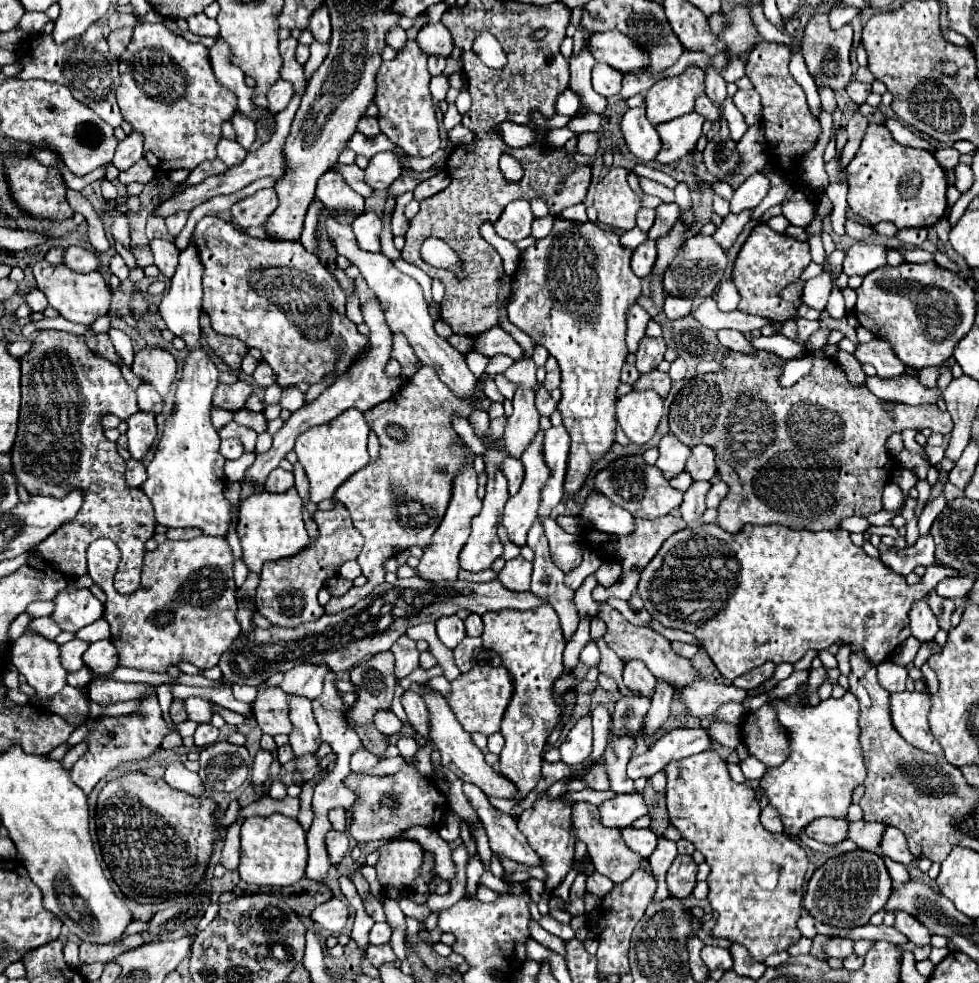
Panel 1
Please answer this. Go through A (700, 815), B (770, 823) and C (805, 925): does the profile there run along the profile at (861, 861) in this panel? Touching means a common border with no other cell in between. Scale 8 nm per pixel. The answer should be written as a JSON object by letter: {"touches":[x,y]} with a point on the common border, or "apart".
{"A":{"touches":[802,902]},"B":"apart","C":{"touches":[811,915]}}

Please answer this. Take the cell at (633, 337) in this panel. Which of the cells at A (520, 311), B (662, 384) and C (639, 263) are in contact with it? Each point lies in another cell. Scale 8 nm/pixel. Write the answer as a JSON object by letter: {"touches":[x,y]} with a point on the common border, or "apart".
{"A":{"touches":[626,325]},"B":"apart","C":"apart"}

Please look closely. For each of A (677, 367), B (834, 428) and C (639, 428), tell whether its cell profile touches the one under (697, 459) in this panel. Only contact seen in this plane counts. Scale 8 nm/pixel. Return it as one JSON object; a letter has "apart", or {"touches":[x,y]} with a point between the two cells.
{"A":"apart","B":{"touches":[715,456]},"C":"apart"}

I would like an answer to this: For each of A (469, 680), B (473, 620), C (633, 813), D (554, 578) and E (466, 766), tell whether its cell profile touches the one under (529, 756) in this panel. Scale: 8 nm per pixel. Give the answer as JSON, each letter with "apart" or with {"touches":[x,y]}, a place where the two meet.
{"A":{"touches":[510,695]},"B":{"touches":[483,625]},"C":"apart","D":{"touches":[559,620]},"E":{"touches":[510,780]}}

